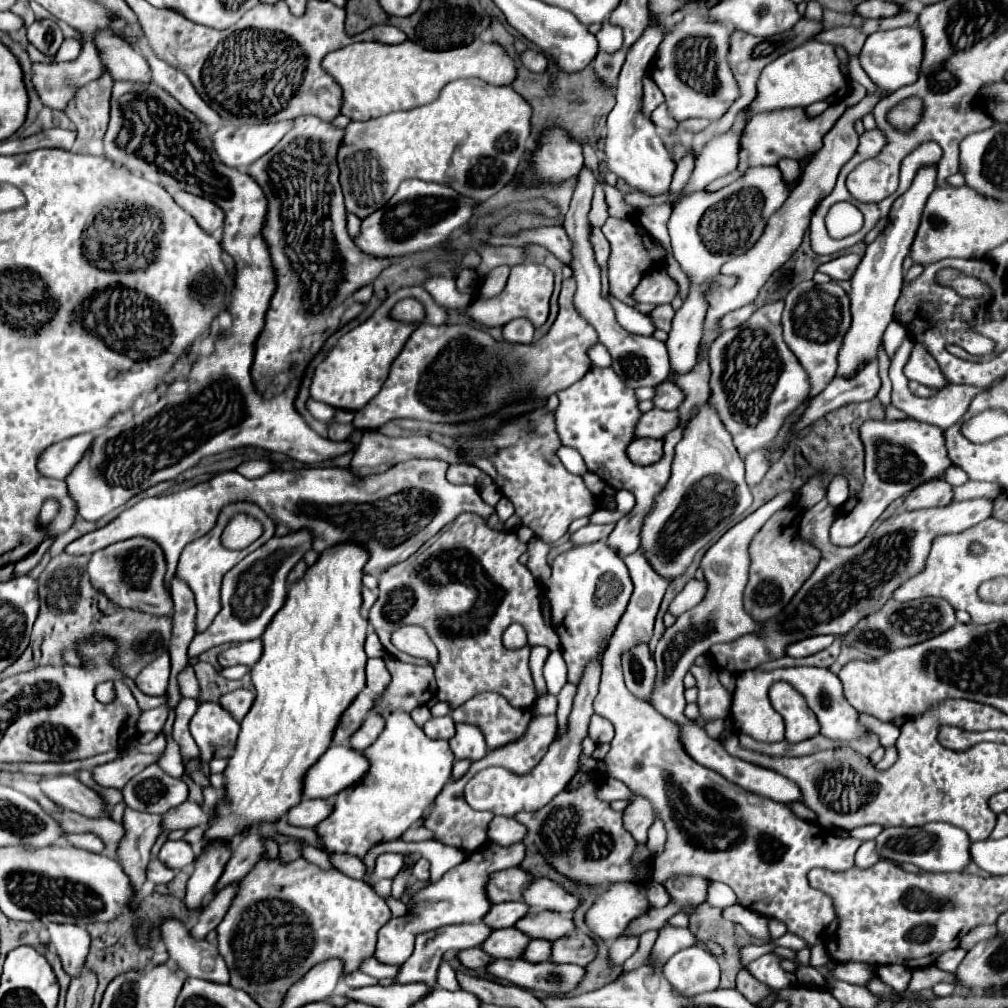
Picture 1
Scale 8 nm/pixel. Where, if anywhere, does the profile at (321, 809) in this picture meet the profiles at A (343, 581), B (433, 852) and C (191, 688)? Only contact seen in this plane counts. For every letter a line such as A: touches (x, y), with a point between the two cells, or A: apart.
A: touches (293, 807)
B: apart
C: apart

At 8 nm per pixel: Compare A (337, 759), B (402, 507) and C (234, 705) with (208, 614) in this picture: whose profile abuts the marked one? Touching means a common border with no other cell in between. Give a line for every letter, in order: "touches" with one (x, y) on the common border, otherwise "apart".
A: apart
B: touches (217, 519)
C: apart

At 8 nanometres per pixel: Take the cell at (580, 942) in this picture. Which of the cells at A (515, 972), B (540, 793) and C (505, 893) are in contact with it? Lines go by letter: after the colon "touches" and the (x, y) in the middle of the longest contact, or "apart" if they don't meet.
A: touches (568, 962)
B: apart
C: apart

